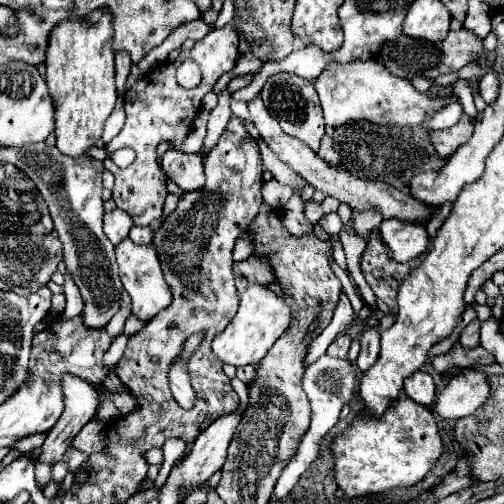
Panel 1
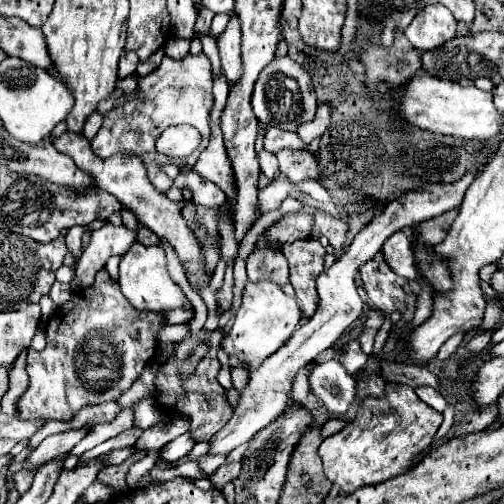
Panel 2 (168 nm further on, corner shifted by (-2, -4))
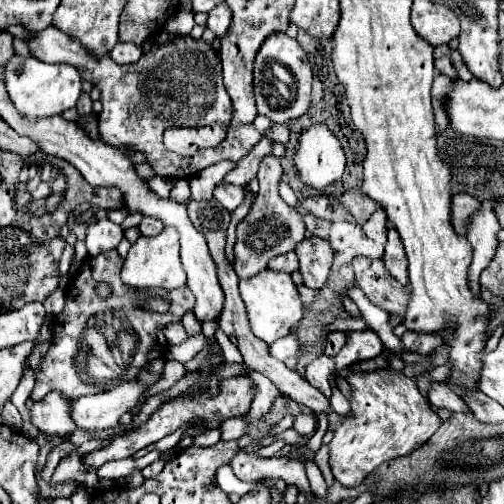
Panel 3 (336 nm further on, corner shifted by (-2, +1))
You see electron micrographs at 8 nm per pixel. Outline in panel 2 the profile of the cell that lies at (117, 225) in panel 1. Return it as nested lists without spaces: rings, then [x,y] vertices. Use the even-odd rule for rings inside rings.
[[[104,224],[100,230],[92,232],[90,244],[84,248],[78,264],[76,264],[76,278],[72,280],[72,290],[78,292],[94,282],[98,270],[106,266],[106,260],[114,254],[124,254],[136,242],[136,232],[128,230],[126,226]]]

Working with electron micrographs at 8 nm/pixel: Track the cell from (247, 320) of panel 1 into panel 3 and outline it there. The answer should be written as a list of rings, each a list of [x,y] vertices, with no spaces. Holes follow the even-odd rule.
[[[264,269],[258,275],[240,281],[240,295],[242,295],[242,301],[246,303],[246,315],[248,315],[252,333],[268,345],[272,345],[280,337],[286,337],[292,325],[296,325],[304,317],[300,295],[288,273],[276,273],[276,271]]]

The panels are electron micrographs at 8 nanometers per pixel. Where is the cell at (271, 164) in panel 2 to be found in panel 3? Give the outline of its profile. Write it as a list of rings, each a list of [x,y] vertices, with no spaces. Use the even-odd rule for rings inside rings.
[[[268,155],[260,161],[260,169],[258,169],[258,181],[260,181],[260,191],[256,195],[256,201],[248,213],[248,217],[244,219],[244,223],[240,223],[236,227],[238,233],[238,241],[234,245],[234,253],[236,253],[236,263],[234,263],[234,271],[238,271],[240,279],[248,279],[252,275],[256,275],[258,271],[266,269],[266,263],[276,257],[276,255],[284,255],[288,251],[292,251],[296,247],[296,243],[300,243],[304,239],[306,233],[306,225],[304,219],[300,215],[300,211],[288,207],[282,197],[278,195],[278,185],[280,185],[280,177],[282,177],[282,165],[280,159],[274,155]]]

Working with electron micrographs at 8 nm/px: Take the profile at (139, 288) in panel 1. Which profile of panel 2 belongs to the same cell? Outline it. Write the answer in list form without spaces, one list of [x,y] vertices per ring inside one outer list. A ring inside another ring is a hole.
[[[134,242],[130,250],[122,256],[120,262],[120,276],[118,284],[126,300],[136,308],[136,310],[154,310],[154,312],[164,312],[172,308],[180,308],[186,304],[186,296],[182,288],[170,278],[168,268],[166,268],[166,252],[162,246],[144,246],[140,242]]]

